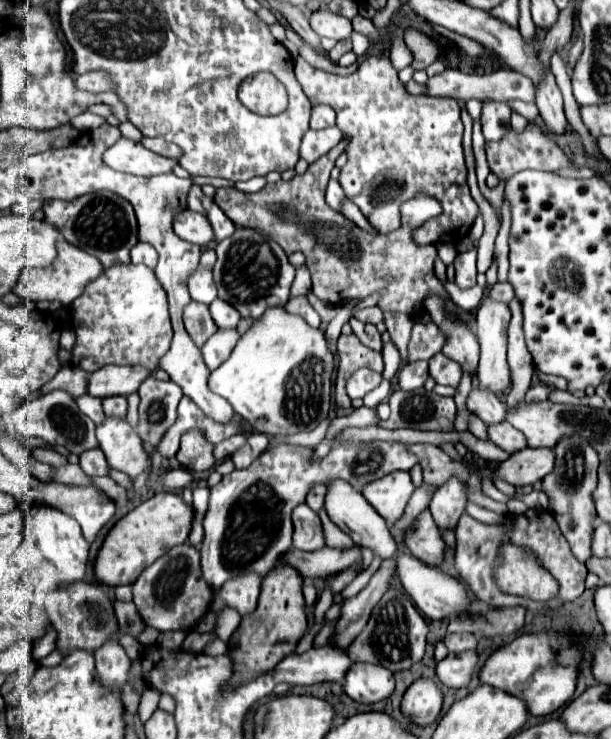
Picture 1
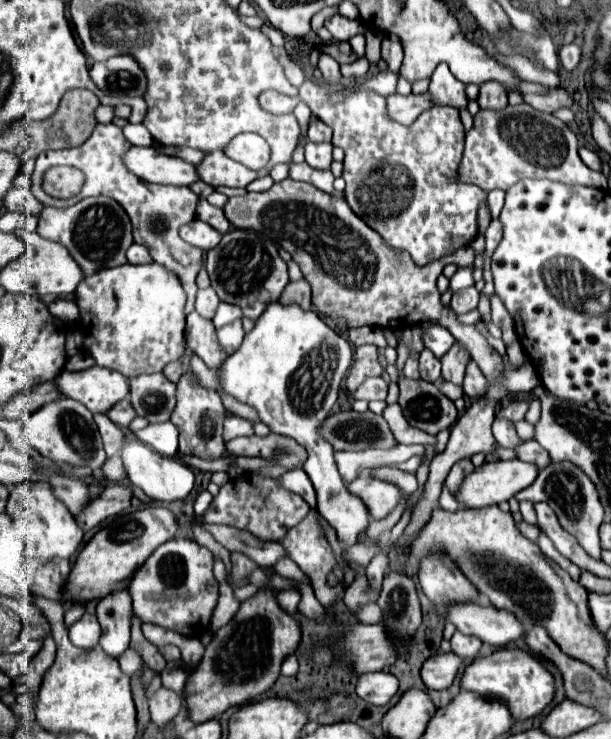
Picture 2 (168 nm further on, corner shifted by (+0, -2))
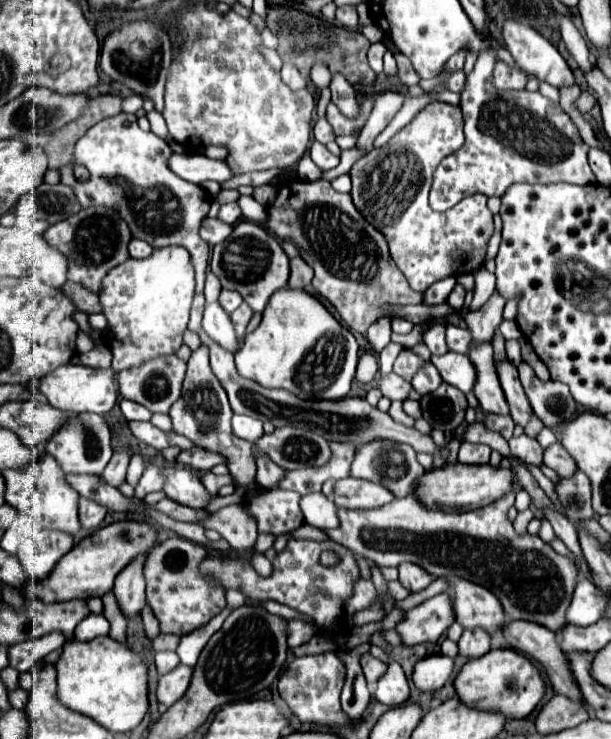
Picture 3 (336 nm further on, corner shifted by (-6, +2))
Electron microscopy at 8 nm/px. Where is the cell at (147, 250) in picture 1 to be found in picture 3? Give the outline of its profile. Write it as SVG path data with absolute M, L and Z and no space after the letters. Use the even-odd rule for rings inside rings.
M138 238L130 240L128 250L130 250L132 258L146 258L146 256L152 254L152 246L148 242L144 242L144 240L138 240Z

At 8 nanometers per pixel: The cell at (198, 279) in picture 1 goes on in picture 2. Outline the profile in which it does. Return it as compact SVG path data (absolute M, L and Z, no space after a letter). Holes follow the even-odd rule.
M204 288L204 290L198 290L196 294L196 312L208 320L214 318L214 312L216 312L216 306L218 306L218 296L212 288Z

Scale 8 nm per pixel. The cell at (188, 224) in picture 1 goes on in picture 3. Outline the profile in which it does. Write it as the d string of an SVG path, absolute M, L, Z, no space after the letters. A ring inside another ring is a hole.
M204 218L202 228L200 228L202 240L206 240L210 246L216 246L222 240L226 240L230 236L230 232L232 232L232 226L218 218Z

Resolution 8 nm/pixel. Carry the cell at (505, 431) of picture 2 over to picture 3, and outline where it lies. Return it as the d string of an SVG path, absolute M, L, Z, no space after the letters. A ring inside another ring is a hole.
M522 434L518 438L510 438L508 444L510 444L510 452L514 456L518 456L522 462L534 464L534 466L542 466L544 464L542 462L542 452L544 450L542 450L542 446L536 440L532 440L532 438Z

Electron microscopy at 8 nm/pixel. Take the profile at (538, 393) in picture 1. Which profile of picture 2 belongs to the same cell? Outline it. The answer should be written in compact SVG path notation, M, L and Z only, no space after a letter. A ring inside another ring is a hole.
M512 400L510 404L506 404L506 408L498 410L498 414L502 418L508 418L512 422L522 420L526 416L526 412L528 412L528 402L524 402L524 400Z

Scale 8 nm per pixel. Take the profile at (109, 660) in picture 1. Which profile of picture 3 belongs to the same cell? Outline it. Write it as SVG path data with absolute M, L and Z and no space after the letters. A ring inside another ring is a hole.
M146 554L136 556L118 576L114 584L114 594L124 616L134 616L144 606L144 560Z

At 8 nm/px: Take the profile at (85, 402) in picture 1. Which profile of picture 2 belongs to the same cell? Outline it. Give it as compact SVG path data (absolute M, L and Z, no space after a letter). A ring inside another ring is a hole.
M94 414L94 422L102 434L102 440L104 440L104 450L108 456L114 456L118 454L120 446L122 446L122 440L126 438L124 432L114 424L110 422L110 418L106 414Z

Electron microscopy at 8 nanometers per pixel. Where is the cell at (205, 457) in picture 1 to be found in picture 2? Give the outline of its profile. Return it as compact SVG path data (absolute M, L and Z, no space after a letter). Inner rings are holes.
M184 376L178 380L178 404L172 412L172 422L180 430L180 456L198 456L202 460L218 460L226 454L222 440L222 422L226 418L226 408L222 404L220 394L210 392L202 386L192 386L192 376Z

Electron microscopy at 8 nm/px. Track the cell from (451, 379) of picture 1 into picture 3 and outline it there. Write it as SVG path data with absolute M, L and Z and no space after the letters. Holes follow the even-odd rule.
M494 292L488 302L472 312L472 314L464 314L466 318L466 324L468 324L468 330L472 332L472 340L474 344L484 340L488 342L494 334L494 330L500 326L500 322L504 320L502 318L502 310L504 310L504 304L506 304L506 298L502 298L498 292Z

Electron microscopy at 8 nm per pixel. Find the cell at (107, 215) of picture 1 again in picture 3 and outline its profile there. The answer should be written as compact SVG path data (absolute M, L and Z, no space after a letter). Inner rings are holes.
M104 206L84 208L78 214L52 224L44 232L44 238L50 246L56 246L68 258L68 280L82 284L94 294L100 294L106 272L130 258L128 242L132 240L132 234L128 230L128 224L120 218L118 212Z

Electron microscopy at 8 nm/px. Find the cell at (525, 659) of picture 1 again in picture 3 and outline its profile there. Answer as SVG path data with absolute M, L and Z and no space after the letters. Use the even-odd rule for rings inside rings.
M490 650L480 658L468 660L456 680L456 696L470 708L500 712L506 718L526 718L544 696L544 682L538 668L524 656L514 650Z

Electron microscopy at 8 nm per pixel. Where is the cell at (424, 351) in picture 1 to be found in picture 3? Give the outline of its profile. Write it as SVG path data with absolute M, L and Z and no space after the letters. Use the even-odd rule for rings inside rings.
M448 324L448 328L446 328L446 342L448 342L448 348L452 352L466 354L466 350L470 346L470 332L464 330L464 328L460 328L460 326Z

